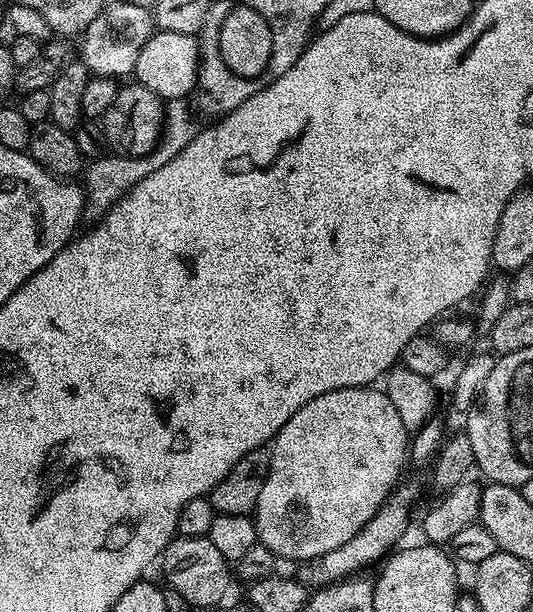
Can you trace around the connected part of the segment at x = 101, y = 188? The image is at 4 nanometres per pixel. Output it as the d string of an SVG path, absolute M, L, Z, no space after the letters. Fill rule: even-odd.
M187 98L169 99L165 102L165 121L163 123L162 136L157 146L146 155L132 158L127 155L117 153L107 153L98 159L91 160L84 171L86 175L82 180L83 188L86 192L86 203L83 211L83 220L90 225L97 223L104 218L107 213L125 196L129 191L139 184L151 173L156 173L162 169L168 161L172 161L176 154L183 152L198 135L199 124L190 111L189 100Z

